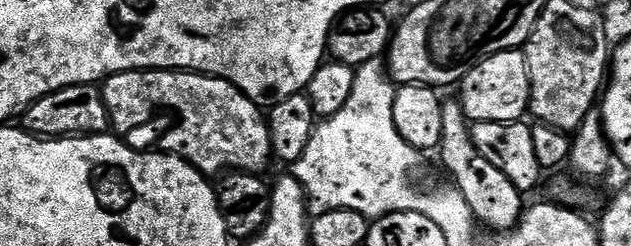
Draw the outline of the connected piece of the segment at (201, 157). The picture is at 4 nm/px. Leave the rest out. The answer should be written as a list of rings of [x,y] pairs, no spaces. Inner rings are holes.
[[[126,70],[111,75],[101,89],[111,116],[110,129],[119,136],[141,129],[158,110],[175,110],[179,119],[168,128],[158,149],[184,158],[205,176],[224,172],[259,174],[273,162],[264,111],[232,82],[185,70]]]

